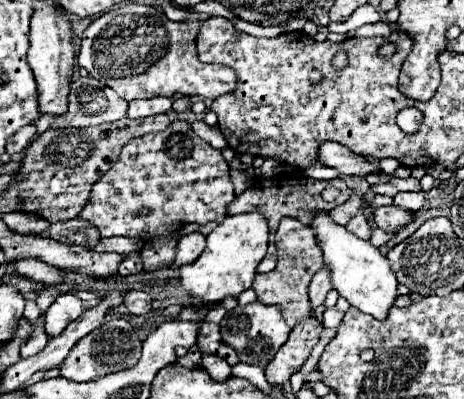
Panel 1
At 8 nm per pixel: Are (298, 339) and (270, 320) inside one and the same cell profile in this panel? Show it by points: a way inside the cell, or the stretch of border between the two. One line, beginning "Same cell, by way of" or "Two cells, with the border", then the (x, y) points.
Two cells, with the border (264, 369), (273, 360), (279, 348), (287, 342), (292, 329)

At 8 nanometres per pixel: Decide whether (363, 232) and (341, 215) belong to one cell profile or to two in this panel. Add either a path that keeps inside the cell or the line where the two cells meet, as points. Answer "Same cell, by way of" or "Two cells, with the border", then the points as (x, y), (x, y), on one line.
Two cells, with the border (345, 226), (349, 223), (349, 220), (353, 218), (353, 216), (357, 215), (357, 212), (360, 210), (360, 195)

